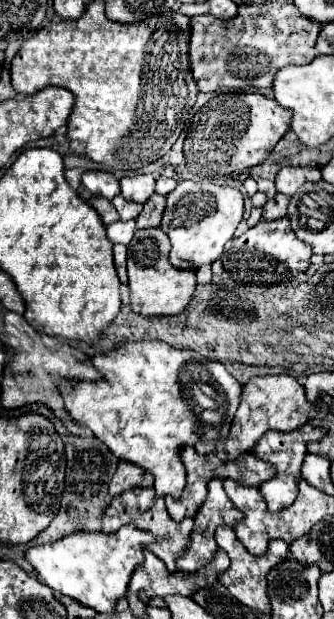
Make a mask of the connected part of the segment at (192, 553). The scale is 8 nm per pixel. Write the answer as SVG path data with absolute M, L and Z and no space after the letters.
M213 477L207 483L207 497L193 517L195 525L189 535L189 547L177 559L177 569L201 569L201 565L205 565L205 561L209 561L209 557L213 557L213 553L217 551L217 543L213 539L215 529L219 525L235 527L241 519L243 515L227 497L221 479Z

